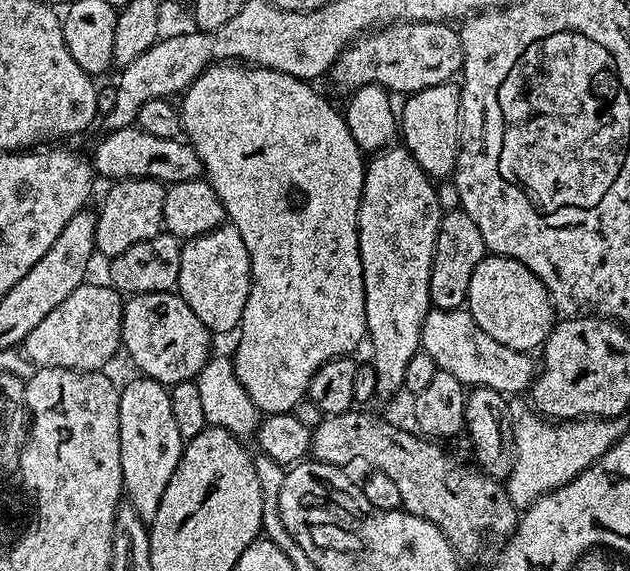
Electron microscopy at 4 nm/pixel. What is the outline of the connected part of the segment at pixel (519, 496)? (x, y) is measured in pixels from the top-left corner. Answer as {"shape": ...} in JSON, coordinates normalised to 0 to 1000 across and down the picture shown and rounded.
{"shape":[[[843,718],[827,720],[819,729],[817,741],[813,746],[810,741],[808,746],[808,781],[814,790],[814,807],[802,856],[819,883],[827,876],[848,877],[857,865],[898,851],[933,816],[949,809],[973,772],[971,762],[963,762],[963,753],[957,748],[962,744],[943,730],[870,736],[860,723]]]}

